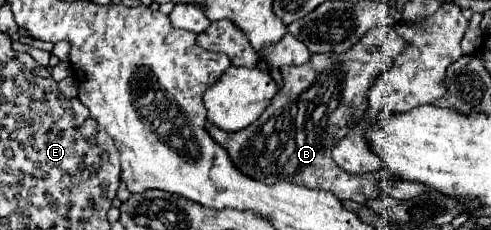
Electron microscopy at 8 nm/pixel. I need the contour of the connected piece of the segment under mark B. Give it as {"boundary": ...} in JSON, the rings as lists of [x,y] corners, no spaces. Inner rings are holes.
{"boundary":[[[374,26],[368,30],[360,42],[356,42],[350,50],[344,54],[312,54],[310,60],[302,66],[284,66],[282,68],[282,90],[276,94],[272,104],[262,112],[262,116],[238,132],[226,132],[216,126],[208,126],[208,134],[228,152],[232,164],[242,172],[248,174],[254,180],[262,180],[264,184],[278,184],[278,182],[290,182],[306,188],[316,190],[330,190],[340,200],[354,200],[360,204],[366,204],[370,198],[380,196],[380,182],[388,176],[386,172],[368,172],[368,174],[348,174],[332,160],[332,148],[338,140],[342,140],[350,126],[364,118],[364,112],[368,108],[366,92],[372,86],[372,80],[376,80],[394,60],[396,54],[404,50],[406,42],[398,38],[394,26]]]}

